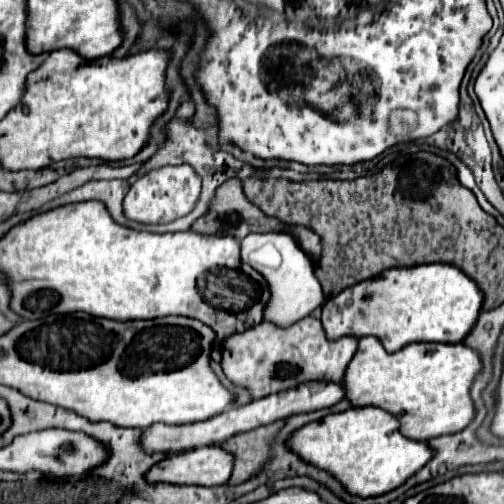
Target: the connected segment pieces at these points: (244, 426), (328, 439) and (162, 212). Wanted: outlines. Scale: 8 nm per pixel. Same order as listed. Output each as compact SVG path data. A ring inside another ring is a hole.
M326 381L302 383L296 389L280 391L276 395L256 399L248 405L232 407L228 409L228 413L220 413L220 417L212 417L212 421L198 421L196 425L150 425L148 429L142 429L140 447L144 449L144 453L178 453L178 451L188 451L194 447L204 447L204 445L220 445L232 435L252 431L256 427L262 427L262 425L268 425L280 419L288 419L298 413L326 409L342 399L344 399L344 389L340 383L326 383Z
M354 407L326 415L320 421L296 429L286 445L302 461L328 471L350 495L358 497L376 497L396 489L410 475L420 471L434 453L428 443L402 437L396 419L378 407Z
M190 165L180 167L160 167L142 175L126 193L122 201L122 209L126 219L138 223L168 223L192 211L196 199L200 195L200 177L194 173Z

